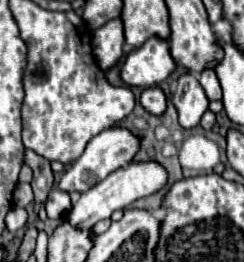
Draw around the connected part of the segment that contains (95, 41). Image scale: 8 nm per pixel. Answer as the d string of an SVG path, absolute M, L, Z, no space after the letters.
M110 19L106 25L92 33L92 53L96 63L106 71L120 57L124 47L124 29L120 19Z

